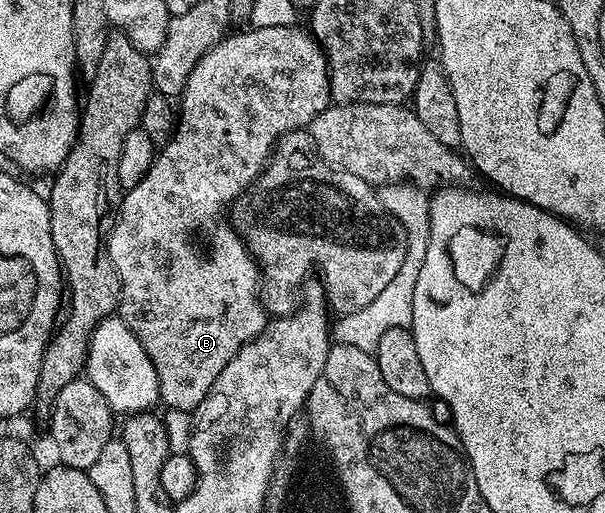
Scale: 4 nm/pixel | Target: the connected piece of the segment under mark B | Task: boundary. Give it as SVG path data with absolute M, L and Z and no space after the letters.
M299 25L286 28L247 28L241 34L229 33L221 38L198 64L194 64L194 72L190 72L190 80L186 80L186 88L178 99L178 117L174 122L174 129L168 135L168 143L159 147L155 160L150 164L150 172L134 188L130 188L119 199L118 209L114 214L114 221L106 234L106 249L110 260L116 269L120 281L120 304L118 316L138 336L142 348L146 348L146 356L150 356L150 364L154 364L154 372L158 372L158 388L160 402L169 410L195 411L198 404L210 392L214 380L234 360L234 356L246 344L250 344L264 331L270 321L270 315L264 309L262 301L262 275L256 260L244 246L242 239L232 229L231 221L225 215L236 199L256 181L256 177L264 171L276 143L282 136L295 130L311 127L312 121L330 105L330 80L328 79L328 61L323 48L317 44L315 38L307 29L300 30Z

